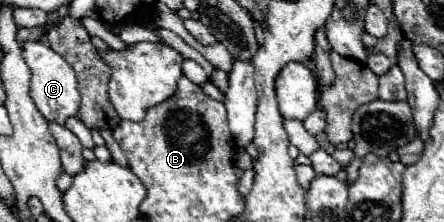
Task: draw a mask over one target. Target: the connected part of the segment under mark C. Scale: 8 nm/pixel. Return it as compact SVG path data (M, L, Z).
M26 41L24 43L24 59L26 65L32 71L32 83L30 83L30 97L36 103L38 111L52 123L64 125L68 117L78 115L80 107L80 93L78 93L78 83L76 83L76 73L74 69L60 57L52 47L46 43L38 41Z

